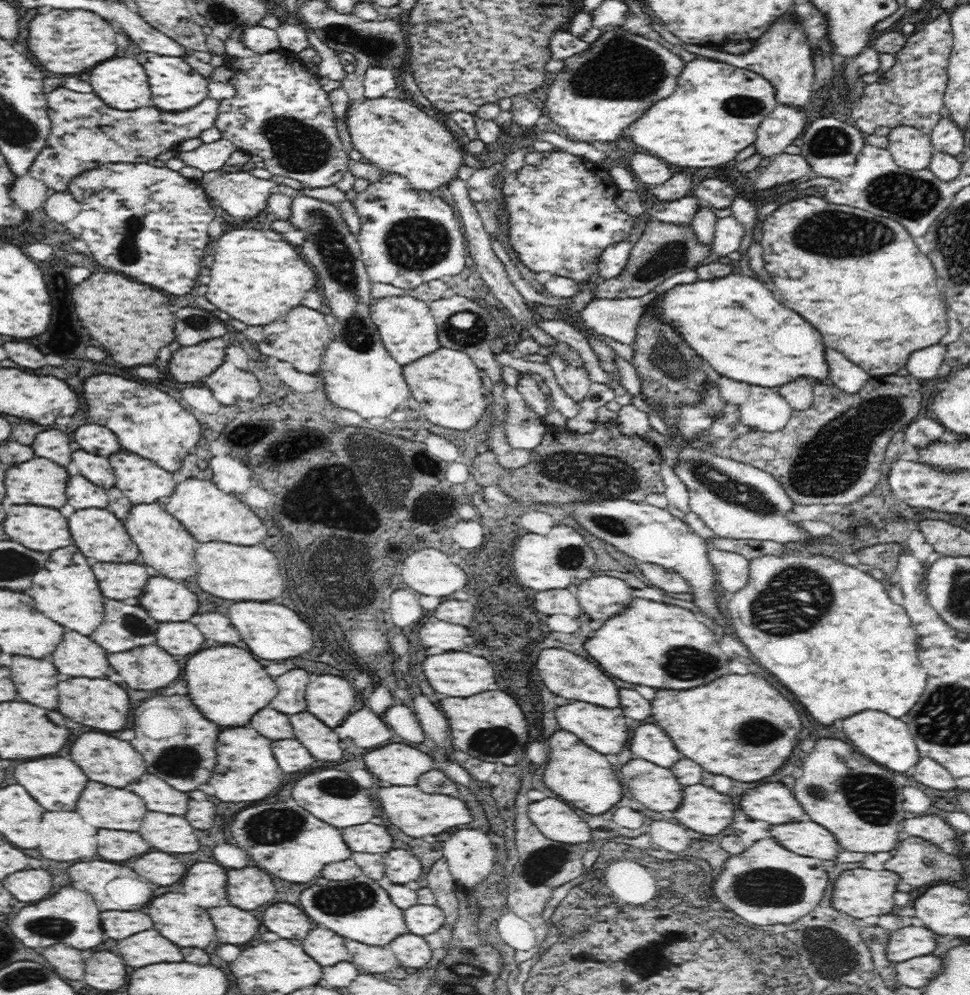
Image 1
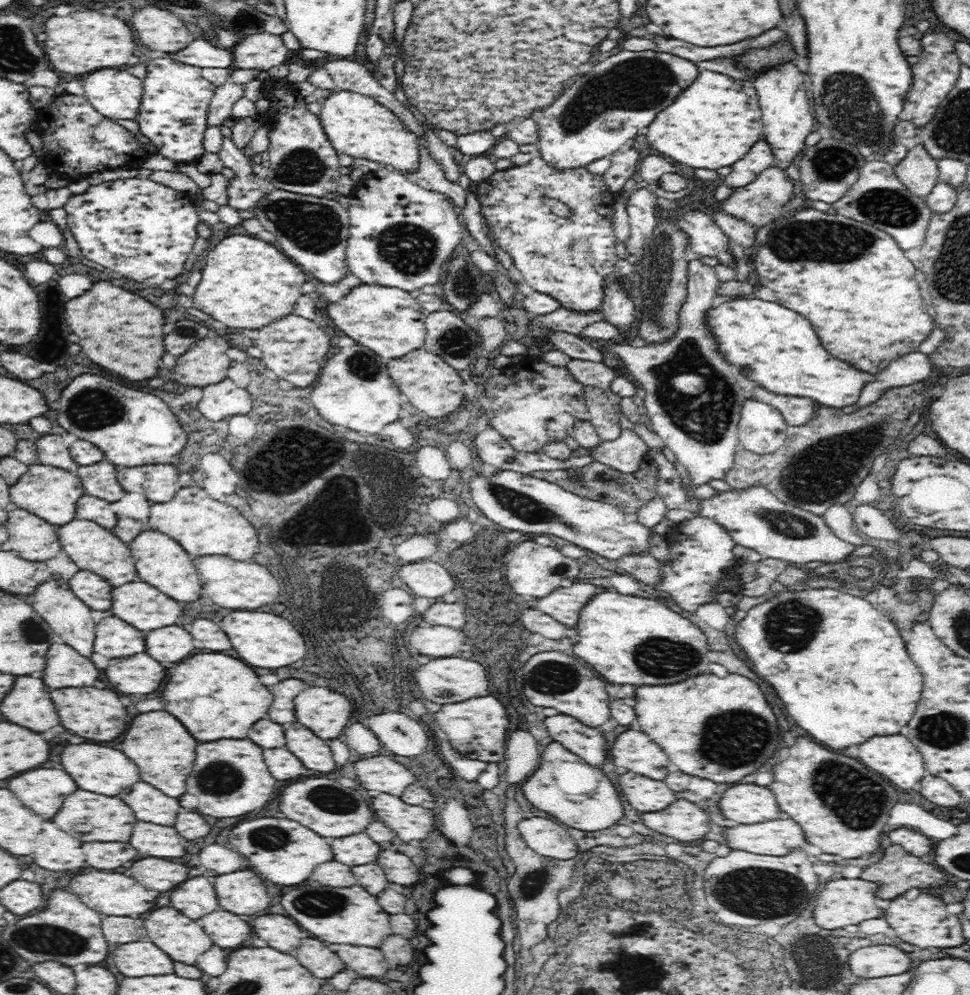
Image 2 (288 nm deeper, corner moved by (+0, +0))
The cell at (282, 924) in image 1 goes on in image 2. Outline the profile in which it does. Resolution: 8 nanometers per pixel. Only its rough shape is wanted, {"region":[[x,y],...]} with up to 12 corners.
{"region":[[258,916],[252,928],[278,952],[290,952],[310,936],[292,918]]}

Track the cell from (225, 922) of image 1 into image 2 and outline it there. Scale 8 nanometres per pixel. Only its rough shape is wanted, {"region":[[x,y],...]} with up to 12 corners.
{"region":[[226,910],[198,922],[220,948],[238,948],[252,934]]}

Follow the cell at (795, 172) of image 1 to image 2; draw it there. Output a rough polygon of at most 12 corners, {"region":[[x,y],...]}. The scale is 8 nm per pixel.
{"region":[[766,168],[720,204],[730,216],[768,226],[784,214],[794,184]]}

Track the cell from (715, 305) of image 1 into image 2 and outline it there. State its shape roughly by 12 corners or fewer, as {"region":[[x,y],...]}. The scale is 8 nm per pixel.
{"region":[[750,296],[706,324],[772,394],[842,410],[876,374],[830,356],[806,318]]}

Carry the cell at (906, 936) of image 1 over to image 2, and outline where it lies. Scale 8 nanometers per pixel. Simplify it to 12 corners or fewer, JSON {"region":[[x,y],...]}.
{"region":[[868,946],[850,954],[848,970],[860,978],[912,972],[896,946]]}

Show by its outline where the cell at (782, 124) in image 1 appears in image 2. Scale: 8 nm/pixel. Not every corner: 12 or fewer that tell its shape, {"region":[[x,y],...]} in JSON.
{"region":[[764,138],[732,166],[724,186],[734,190],[752,184],[772,164]]}

